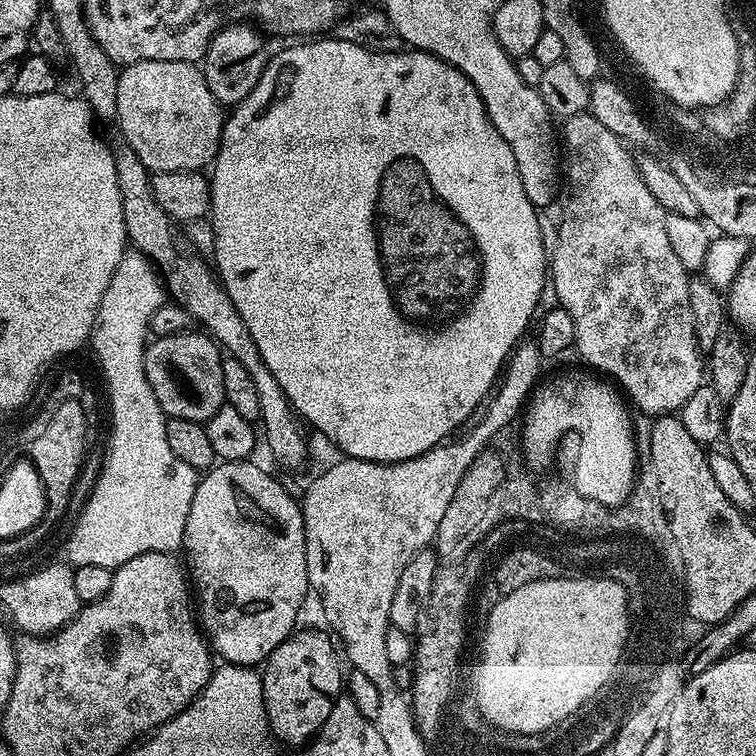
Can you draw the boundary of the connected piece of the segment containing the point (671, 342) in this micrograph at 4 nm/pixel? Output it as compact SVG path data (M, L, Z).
M591 114L583 116L570 116L563 121L564 132L562 128L562 148L566 153L566 176L568 172L568 205L564 208L564 217L560 220L560 229L556 232L556 249L550 252L550 288L556 291L555 303L559 307L565 308L574 318L574 345L575 351L580 351L580 356L597 373L622 382L624 391L628 395L629 401L640 407L639 411L649 418L659 418L665 414L679 413L680 407L698 390L700 385L706 380L706 356L700 347L700 340L696 337L696 323L694 314L690 306L690 279L689 269L678 262L678 254L674 254L674 249L670 246L670 237L666 235L666 218L668 213L650 194L643 177L640 176L640 169L637 161L632 161L632 156L627 152L625 141L615 136L598 118Z

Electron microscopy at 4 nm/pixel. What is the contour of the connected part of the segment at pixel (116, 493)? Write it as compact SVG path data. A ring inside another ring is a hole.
M135 250L125 252L122 262L118 262L118 270L114 270L114 278L110 278L110 286L106 286L106 294L102 294L90 337L90 348L96 351L96 360L108 383L108 404L112 407L112 449L68 536L66 560L69 565L106 566L115 570L138 554L175 553L183 545L186 514L190 514L190 502L194 502L198 473L195 468L186 466L182 458L174 458L174 450L170 450L170 442L166 442L167 419L158 398L154 398L154 390L150 390L144 369L144 335L149 335L152 315L165 303L166 288L152 261Z

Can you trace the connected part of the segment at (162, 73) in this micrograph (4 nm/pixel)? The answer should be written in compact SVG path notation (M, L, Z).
M147 60L129 64L120 72L115 123L126 142L134 146L134 154L142 158L144 165L153 174L207 169L215 161L220 149L225 119L225 105L214 98L203 71L196 64Z

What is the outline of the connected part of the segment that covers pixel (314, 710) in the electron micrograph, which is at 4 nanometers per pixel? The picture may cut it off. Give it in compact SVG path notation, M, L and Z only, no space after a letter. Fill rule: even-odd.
M293 631L285 638L262 665L268 727L275 739L277 736L293 750L305 747L320 733L336 699L342 695L342 674L340 678L340 664L336 661L338 648L332 645L333 637L327 631L300 631Z

